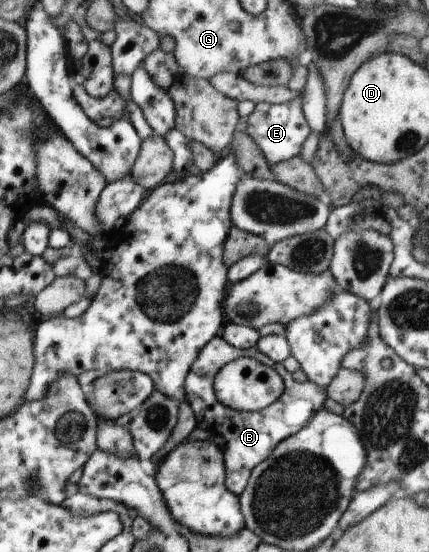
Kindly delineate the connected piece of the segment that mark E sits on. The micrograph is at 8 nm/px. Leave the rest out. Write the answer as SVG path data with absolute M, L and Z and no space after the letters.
M301 92L296 93L295 97L287 103L277 105L255 103L253 111L246 117L245 130L263 154L268 166L298 156L303 142L311 131L304 120L300 99Z

